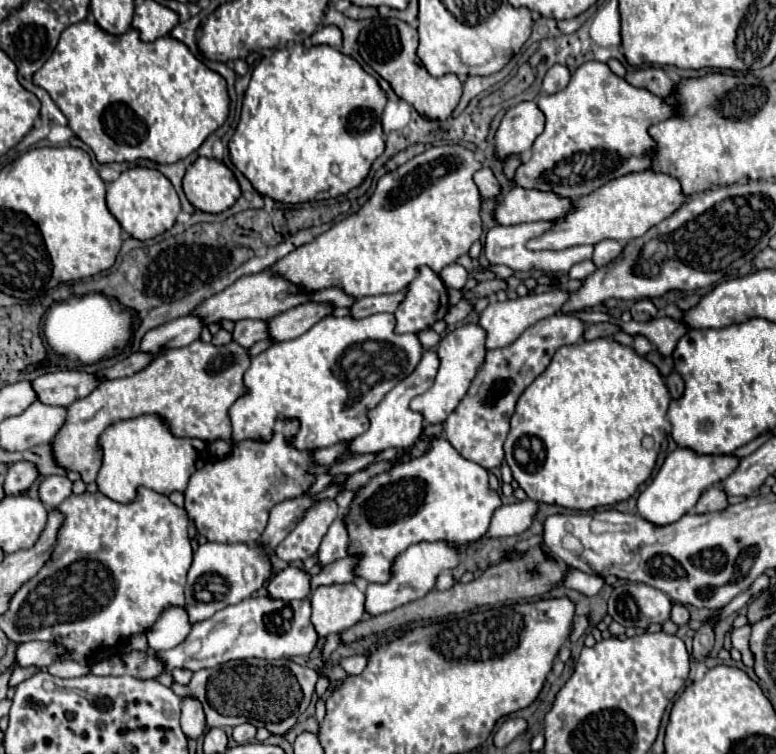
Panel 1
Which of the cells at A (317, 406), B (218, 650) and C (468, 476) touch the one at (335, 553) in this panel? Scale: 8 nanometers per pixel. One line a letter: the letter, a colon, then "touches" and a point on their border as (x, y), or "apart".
A: apart
B: apart
C: touches (347, 531)

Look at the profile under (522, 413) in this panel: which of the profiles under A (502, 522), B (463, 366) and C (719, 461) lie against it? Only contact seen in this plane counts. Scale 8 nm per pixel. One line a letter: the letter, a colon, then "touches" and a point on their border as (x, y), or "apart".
A: touches (534, 499)
B: apart
C: touches (642, 488)

